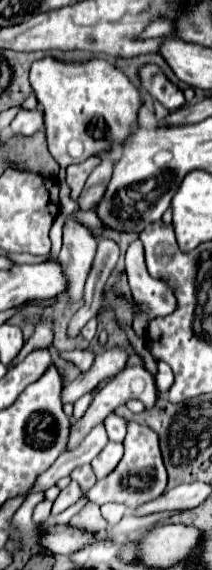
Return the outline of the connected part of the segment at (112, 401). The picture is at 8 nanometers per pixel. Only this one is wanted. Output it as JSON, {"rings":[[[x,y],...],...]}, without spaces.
{"rings":[[[126,367],[110,383],[106,383],[102,389],[96,391],[88,411],[80,419],[72,421],[66,449],[76,449],[86,437],[86,431],[102,423],[102,419],[108,413],[112,413],[118,405],[126,403],[128,399],[140,399],[146,409],[154,407],[156,401],[154,379],[152,375],[146,375],[144,367]]]}

